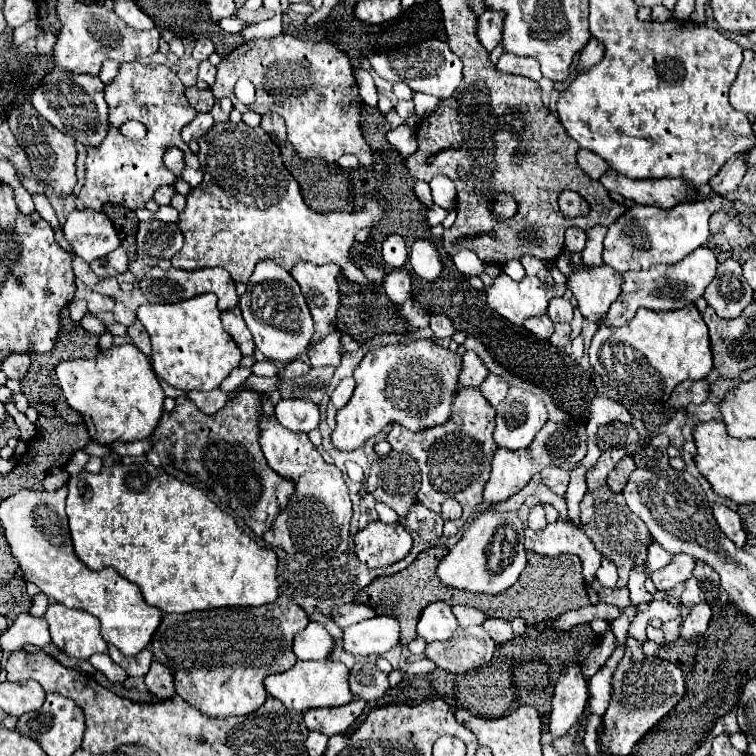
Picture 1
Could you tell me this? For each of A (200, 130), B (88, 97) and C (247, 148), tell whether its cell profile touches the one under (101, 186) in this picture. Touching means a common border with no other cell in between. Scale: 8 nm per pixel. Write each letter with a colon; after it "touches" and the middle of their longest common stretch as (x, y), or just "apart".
A: touches (184, 126)
B: touches (107, 119)
C: touches (201, 170)

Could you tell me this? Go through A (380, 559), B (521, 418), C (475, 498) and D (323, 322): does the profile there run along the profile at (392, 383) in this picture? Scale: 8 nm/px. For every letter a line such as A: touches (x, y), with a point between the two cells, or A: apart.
A: apart
B: apart
C: touches (432, 426)
D: apart

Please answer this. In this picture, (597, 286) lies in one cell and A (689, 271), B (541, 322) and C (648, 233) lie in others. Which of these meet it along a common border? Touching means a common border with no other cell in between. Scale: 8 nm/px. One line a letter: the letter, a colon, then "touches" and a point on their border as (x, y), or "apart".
A: touches (616, 298)
B: apart
C: touches (613, 268)

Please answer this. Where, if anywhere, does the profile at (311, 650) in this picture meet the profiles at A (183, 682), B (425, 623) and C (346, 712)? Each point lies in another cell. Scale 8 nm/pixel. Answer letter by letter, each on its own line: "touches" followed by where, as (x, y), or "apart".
A: touches (293, 639)
B: apart
C: apart

